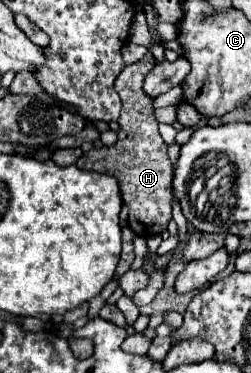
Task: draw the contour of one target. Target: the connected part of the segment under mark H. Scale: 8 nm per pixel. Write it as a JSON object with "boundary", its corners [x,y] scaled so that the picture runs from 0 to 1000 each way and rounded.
{"boundary":[[[574,147],[558,164],[502,174],[462,206],[462,244],[486,265],[486,308],[470,319],[470,378],[446,394],[375,399],[311,426],[311,448],[343,458],[390,458],[454,469],[486,507],[486,534],[510,550],[510,603],[558,635],[606,635],[661,619],[685,587],[685,437],[669,426],[669,389],[629,357],[629,324],[614,314],[614,265],[574,244],[574,212],[614,185],[622,158]]]}

